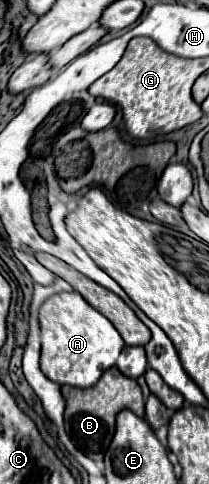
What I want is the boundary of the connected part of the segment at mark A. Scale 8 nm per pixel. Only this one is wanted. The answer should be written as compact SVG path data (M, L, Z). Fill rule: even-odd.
M60 293L52 295L40 307L40 329L42 329L42 357L40 369L42 373L60 385L72 387L92 387L102 377L102 373L116 365L120 351L124 349L124 339L120 333L102 317L102 313L94 311L80 293Z

